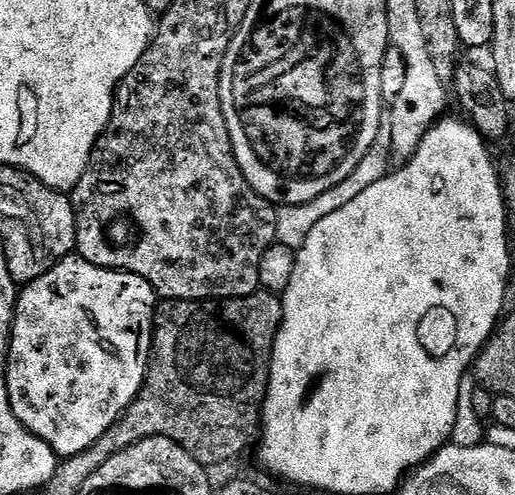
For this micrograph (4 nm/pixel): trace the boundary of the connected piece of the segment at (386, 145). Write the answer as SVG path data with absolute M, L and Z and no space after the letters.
M386 112L382 116L378 136L374 140L374 144L370 144L370 152L366 152L366 156L362 156L362 164L358 164L358 168L354 168L354 172L350 172L350 176L346 176L346 180L342 180L342 184L334 184L334 188L322 192L322 196L314 196L314 200L306 200L306 204L282 206L277 209L277 243L288 245L294 251L299 250L300 245L306 240L306 236L310 236L311 230L320 221L326 220L326 216L330 216L330 212L338 212L338 208L350 204L350 200L354 200L354 196L362 196L362 192L366 192L366 188L370 188L370 184L378 184L378 180L382 180L390 173L390 167L393 165L391 162L394 162L392 137L390 136L391 119L391 113Z

